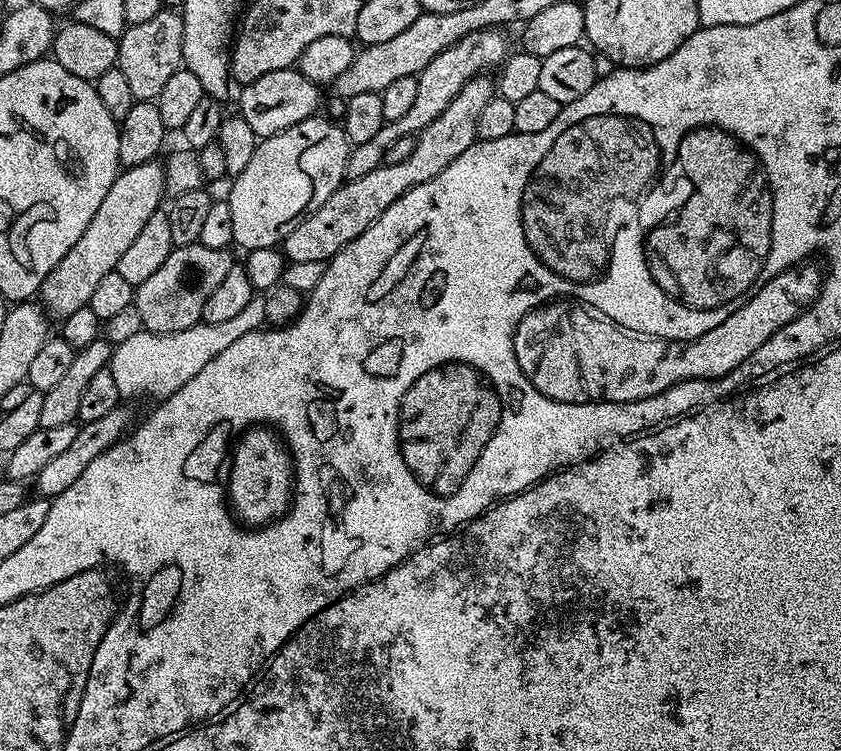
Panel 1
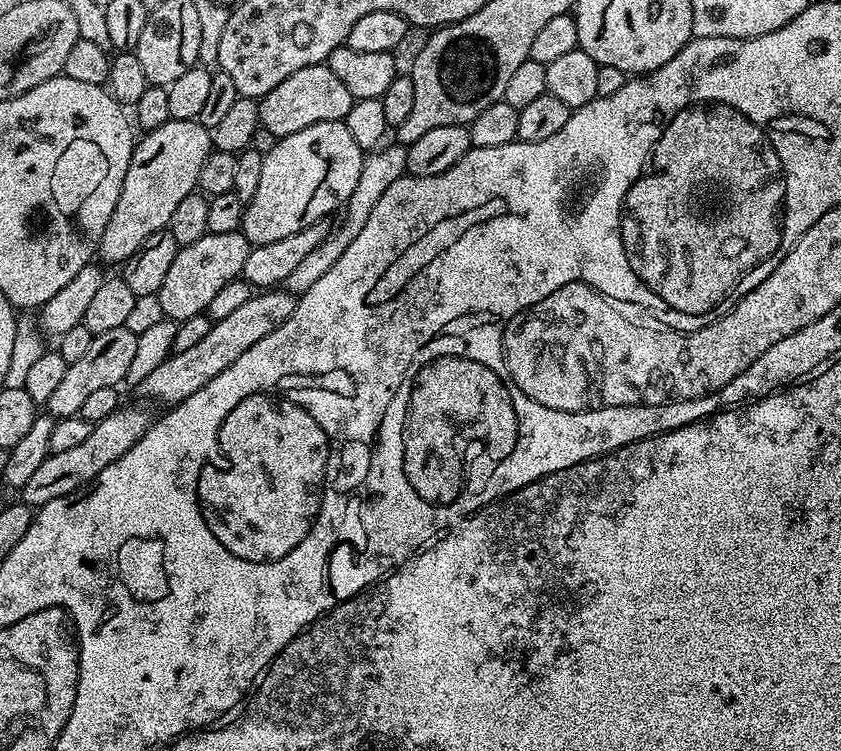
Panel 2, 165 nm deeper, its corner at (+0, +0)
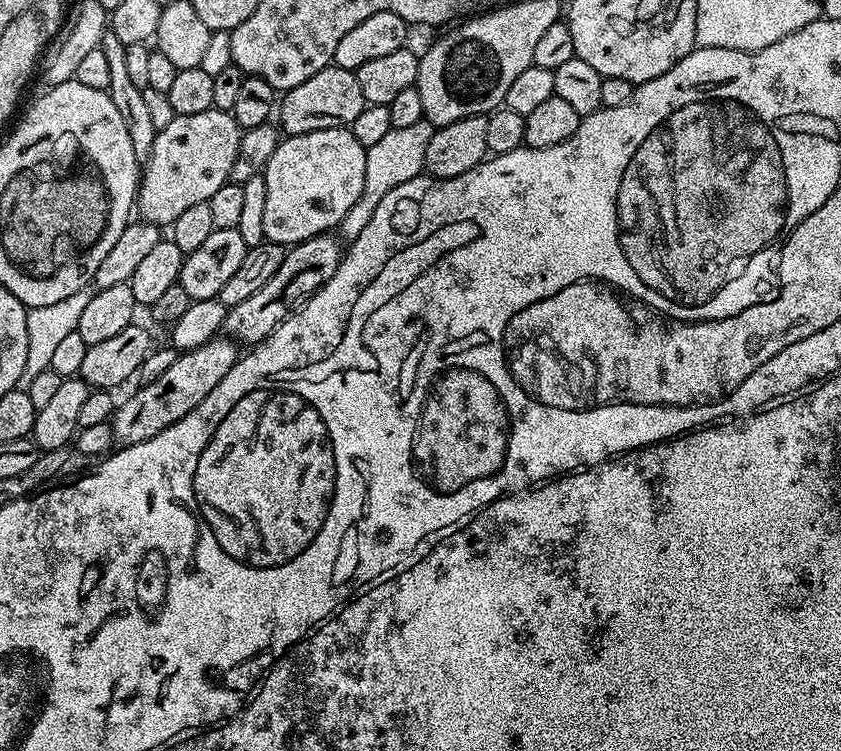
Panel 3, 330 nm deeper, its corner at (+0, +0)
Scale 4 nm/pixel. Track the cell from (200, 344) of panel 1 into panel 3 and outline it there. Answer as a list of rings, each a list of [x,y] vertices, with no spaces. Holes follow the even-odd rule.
[[[422,119],[414,122],[414,126],[392,127],[388,134],[383,135],[374,146],[370,146],[366,154],[366,182],[362,182],[362,194],[350,210],[346,210],[346,218],[342,218],[338,232],[345,241],[350,242],[362,234],[366,222],[370,222],[378,202],[394,190],[394,186],[402,186],[402,182],[410,182],[415,176],[424,172],[426,162],[426,145],[434,131],[433,126],[427,120]]]

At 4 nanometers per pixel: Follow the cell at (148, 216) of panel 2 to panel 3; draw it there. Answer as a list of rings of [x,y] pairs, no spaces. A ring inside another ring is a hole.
[[[217,108],[202,110],[202,114],[175,115],[157,131],[152,155],[140,177],[135,202],[139,215],[150,224],[171,226],[189,206],[207,204],[223,184],[229,183],[241,131],[231,112]]]

